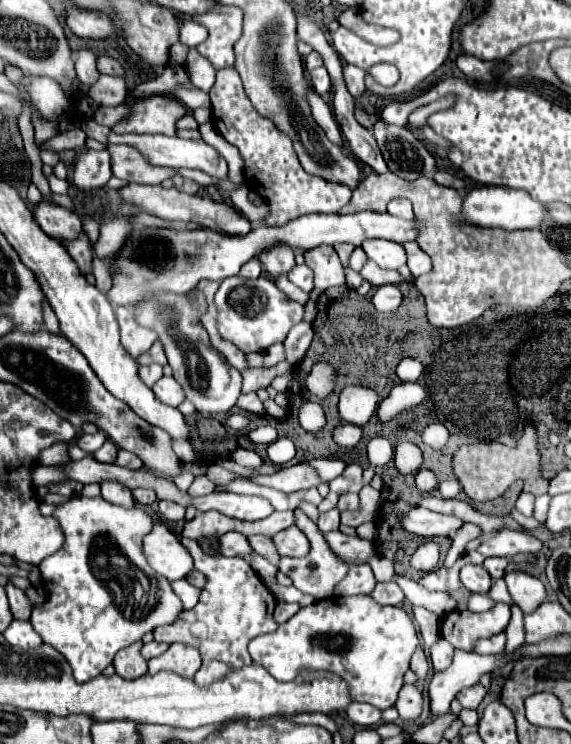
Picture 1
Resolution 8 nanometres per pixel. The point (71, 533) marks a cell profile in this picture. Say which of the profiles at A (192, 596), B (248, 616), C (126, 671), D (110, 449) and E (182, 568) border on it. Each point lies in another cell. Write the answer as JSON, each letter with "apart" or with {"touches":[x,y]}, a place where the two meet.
{"A":{"touches":[177,595]},"B":{"touches":[169,624]},"C":{"touches":[124,648]},"D":"apart","E":{"touches":[147,559]}}

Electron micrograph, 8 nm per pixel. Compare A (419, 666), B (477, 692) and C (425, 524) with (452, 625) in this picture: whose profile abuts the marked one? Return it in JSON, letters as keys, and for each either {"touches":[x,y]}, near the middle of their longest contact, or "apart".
{"A":"apart","B":"apart","C":"apart"}

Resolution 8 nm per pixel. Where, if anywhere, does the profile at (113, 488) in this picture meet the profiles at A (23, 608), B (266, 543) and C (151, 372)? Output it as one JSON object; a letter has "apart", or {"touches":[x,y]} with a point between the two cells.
{"A":"apart","B":"apart","C":"apart"}

